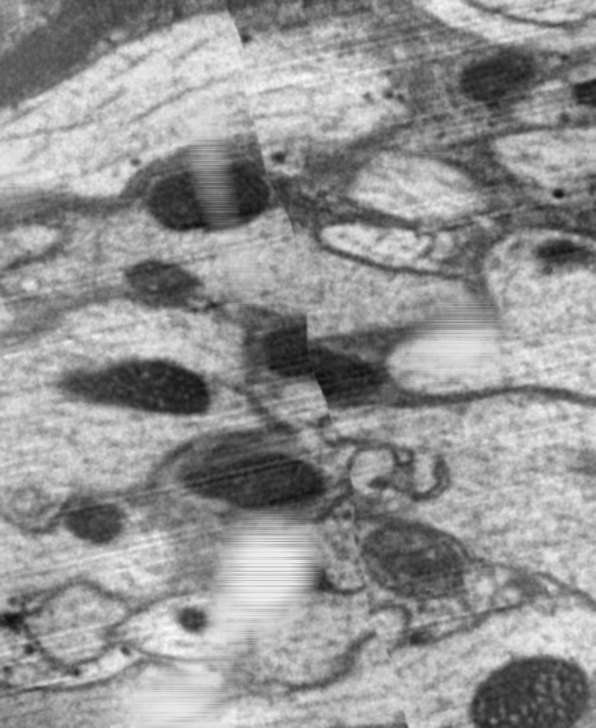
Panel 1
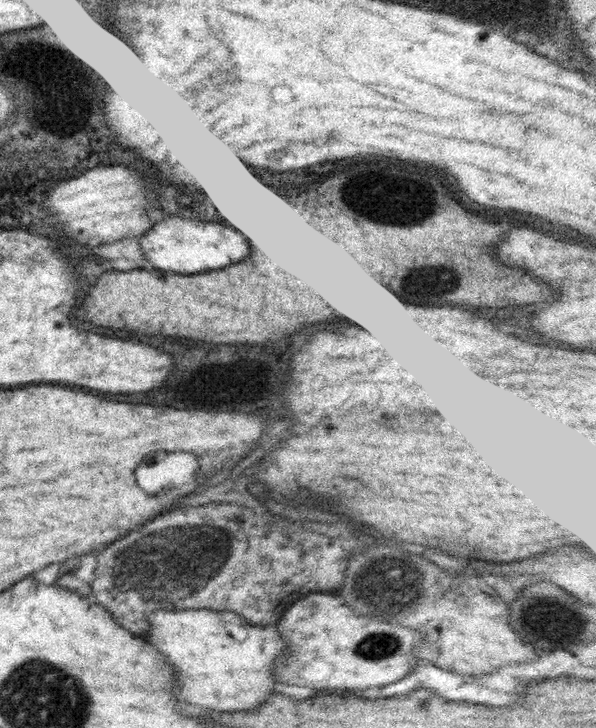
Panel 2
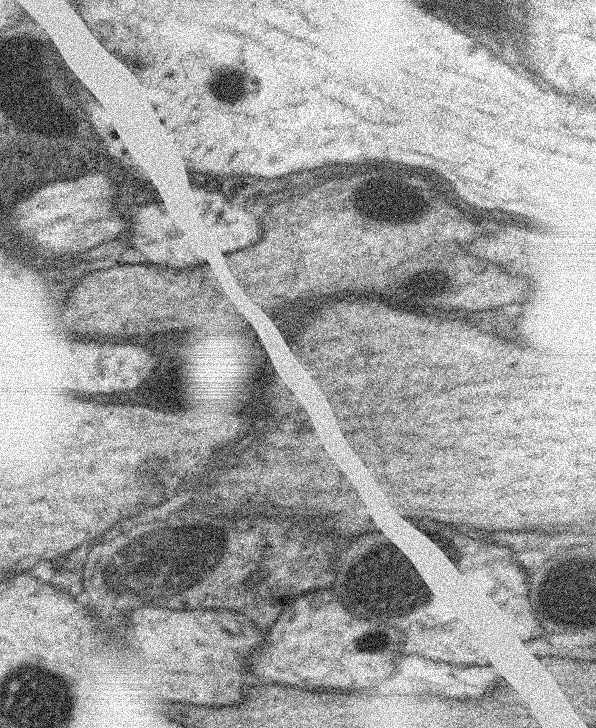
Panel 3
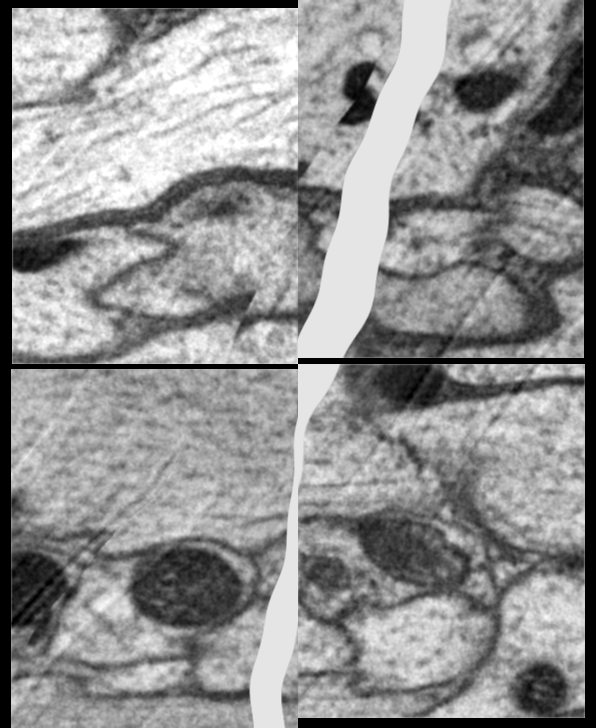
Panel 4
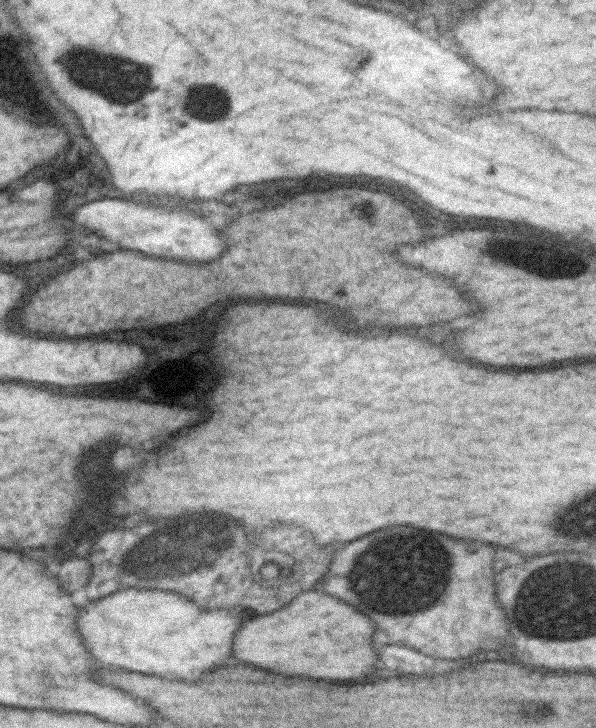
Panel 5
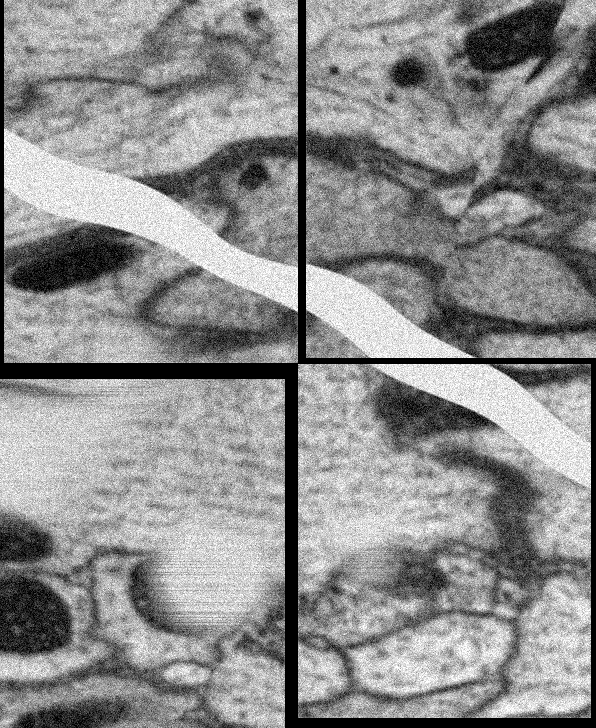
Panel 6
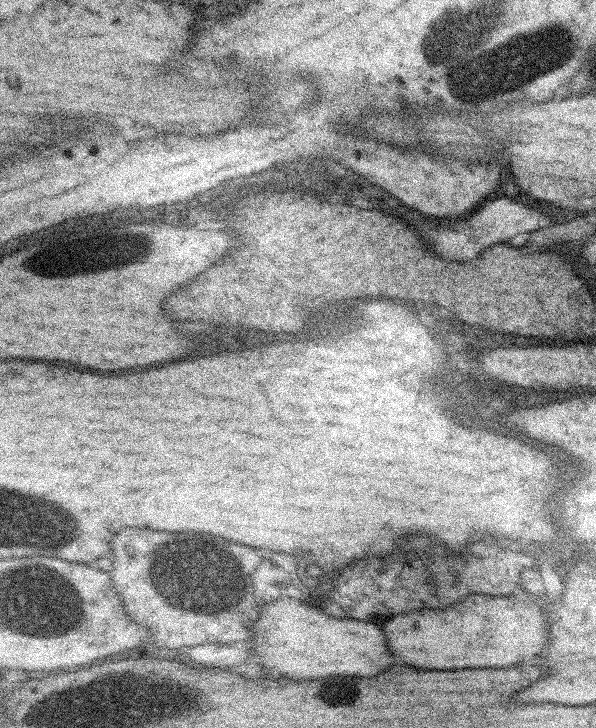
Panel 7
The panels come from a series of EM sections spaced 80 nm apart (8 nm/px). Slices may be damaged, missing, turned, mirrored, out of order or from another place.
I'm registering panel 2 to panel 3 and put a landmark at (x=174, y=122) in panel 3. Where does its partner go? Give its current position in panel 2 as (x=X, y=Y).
(x=143, y=148)

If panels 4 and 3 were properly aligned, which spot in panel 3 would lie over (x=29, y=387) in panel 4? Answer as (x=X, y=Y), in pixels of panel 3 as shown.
(x=590, y=382)

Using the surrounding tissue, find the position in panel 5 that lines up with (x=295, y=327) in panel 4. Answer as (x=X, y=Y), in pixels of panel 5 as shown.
(x=284, y=313)

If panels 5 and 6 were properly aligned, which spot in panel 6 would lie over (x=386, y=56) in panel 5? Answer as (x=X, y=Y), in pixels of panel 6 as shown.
(x=234, y=14)

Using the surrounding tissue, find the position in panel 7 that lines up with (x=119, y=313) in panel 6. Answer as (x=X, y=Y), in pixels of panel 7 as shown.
(x=121, y=305)

